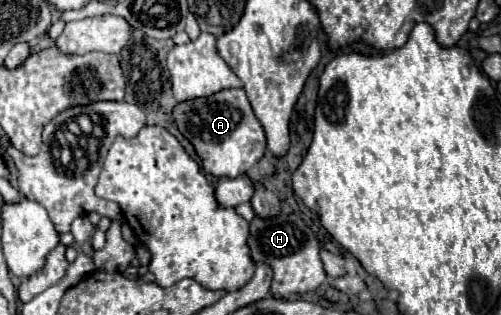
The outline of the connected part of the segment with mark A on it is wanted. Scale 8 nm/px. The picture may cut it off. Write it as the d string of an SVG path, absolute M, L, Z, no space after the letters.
M230 88L208 98L180 102L174 108L174 120L178 130L194 144L196 154L202 158L204 172L212 176L236 178L246 174L258 164L268 148L266 132L256 118L244 88Z

